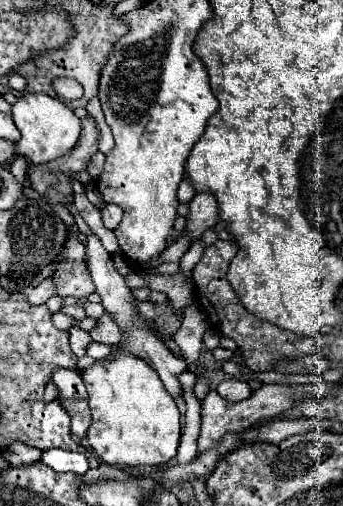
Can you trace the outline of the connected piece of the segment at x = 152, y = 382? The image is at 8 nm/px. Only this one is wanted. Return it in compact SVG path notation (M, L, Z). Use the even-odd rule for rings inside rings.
M117 347L113 353L115 359L103 365L95 363L83 373L93 415L85 435L87 443L107 465L165 465L177 455L181 437L179 409L159 375L145 361L119 355Z

